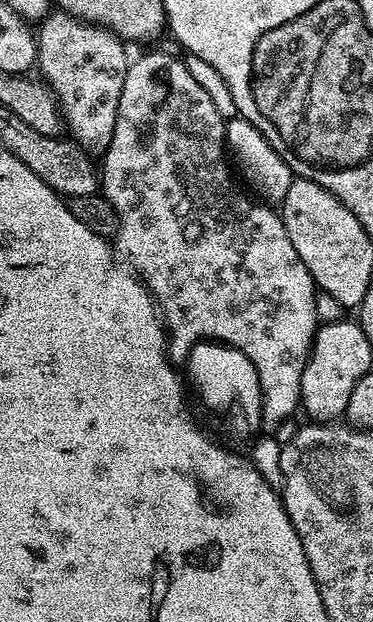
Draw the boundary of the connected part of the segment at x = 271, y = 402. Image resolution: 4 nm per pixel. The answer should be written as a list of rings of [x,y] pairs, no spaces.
[[[144,54],[137,62],[135,59],[126,72],[126,84],[122,84],[122,96],[118,100],[118,116],[114,124],[114,136],[110,140],[110,148],[102,155],[102,194],[104,190],[113,212],[116,213],[117,220],[120,221],[120,227],[116,230],[116,242],[114,241],[115,257],[121,263],[131,267],[140,281],[148,287],[148,292],[152,295],[162,315],[163,325],[170,335],[171,345],[191,348],[201,340],[211,340],[242,352],[242,355],[246,356],[251,364],[254,364],[258,372],[258,380],[261,382],[263,429],[268,429],[265,430],[268,432],[276,432],[276,429],[301,405],[302,372],[308,363],[308,354],[312,351],[312,340],[316,337],[318,329],[316,316],[318,287],[313,282],[306,264],[302,264],[298,252],[294,252],[294,244],[290,244],[290,236],[286,232],[279,213],[263,201],[251,202],[236,187],[236,182],[232,179],[232,170],[228,167],[230,158],[226,153],[226,122],[225,119],[220,119],[215,101],[217,99],[208,93],[203,81],[191,76],[184,60],[180,58],[178,60],[172,54]]]

